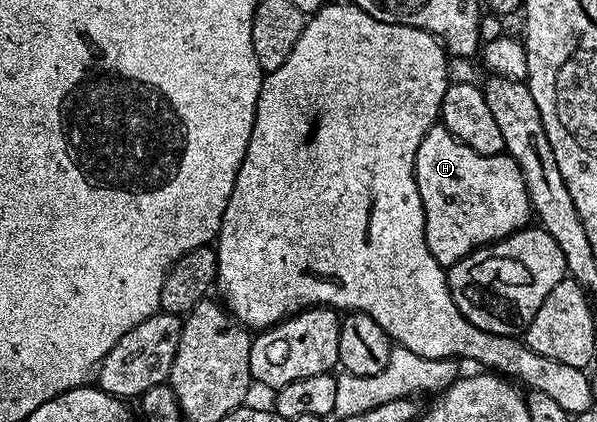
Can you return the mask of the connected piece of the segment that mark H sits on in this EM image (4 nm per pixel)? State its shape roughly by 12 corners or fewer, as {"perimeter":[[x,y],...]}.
{"perimeter":[[445,125],[419,143],[427,247],[442,267],[530,224],[506,152]]}

